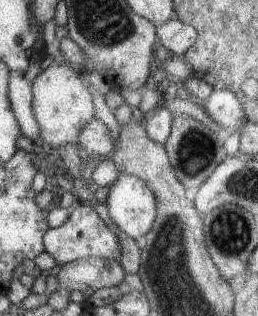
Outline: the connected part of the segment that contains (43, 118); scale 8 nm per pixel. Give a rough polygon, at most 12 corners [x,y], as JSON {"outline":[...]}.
{"outline":[[53,62],[32,82],[39,141],[55,157],[94,118],[72,66]]}

